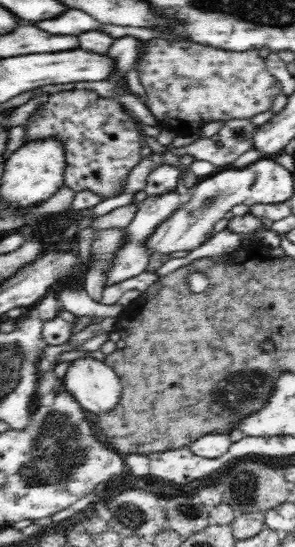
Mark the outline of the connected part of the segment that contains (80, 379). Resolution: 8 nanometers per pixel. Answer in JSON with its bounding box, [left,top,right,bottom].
[63,359,121,416]

